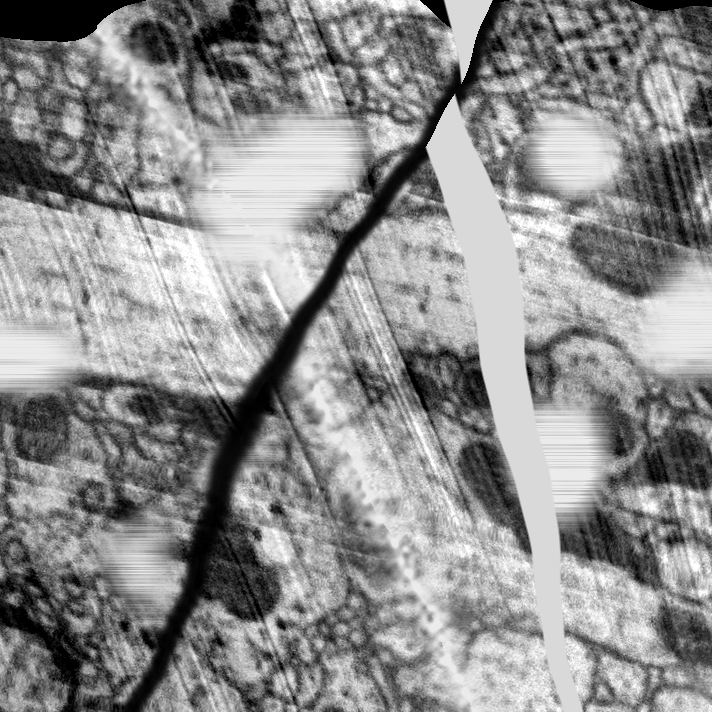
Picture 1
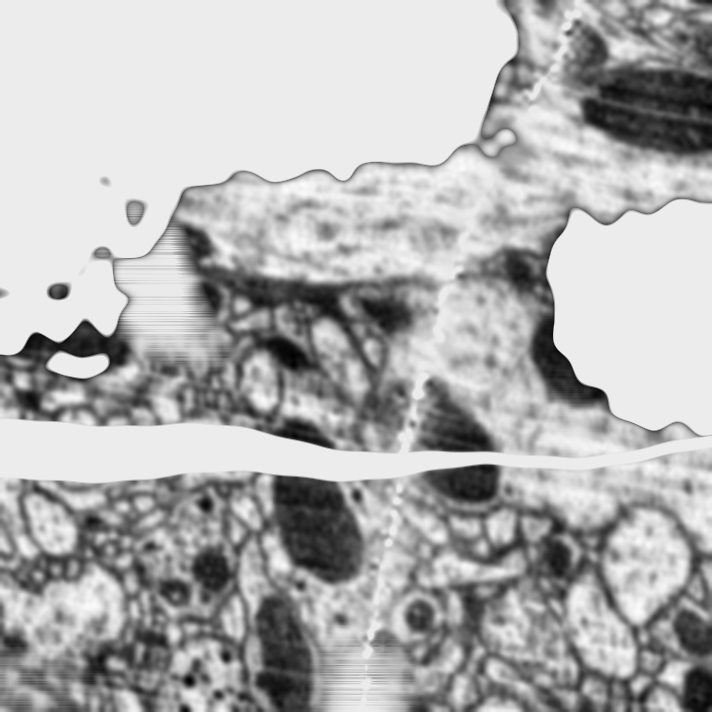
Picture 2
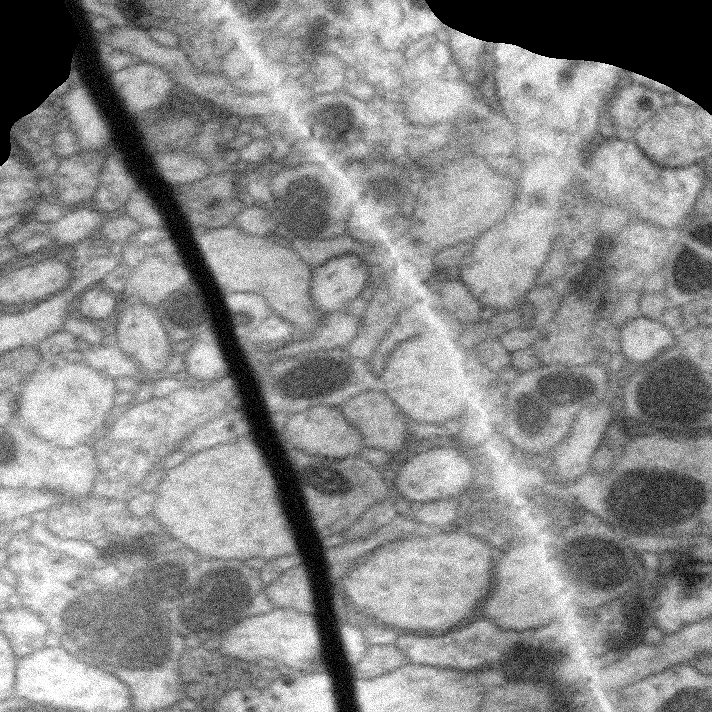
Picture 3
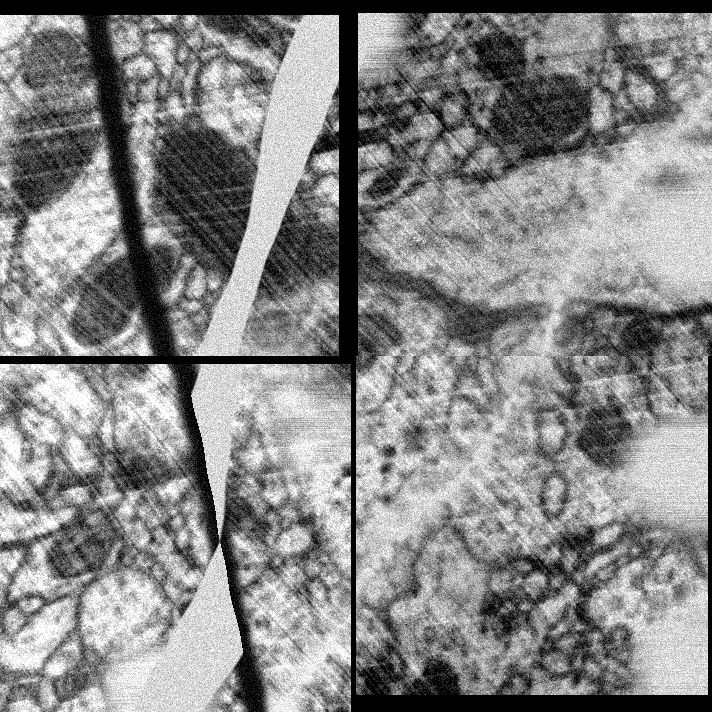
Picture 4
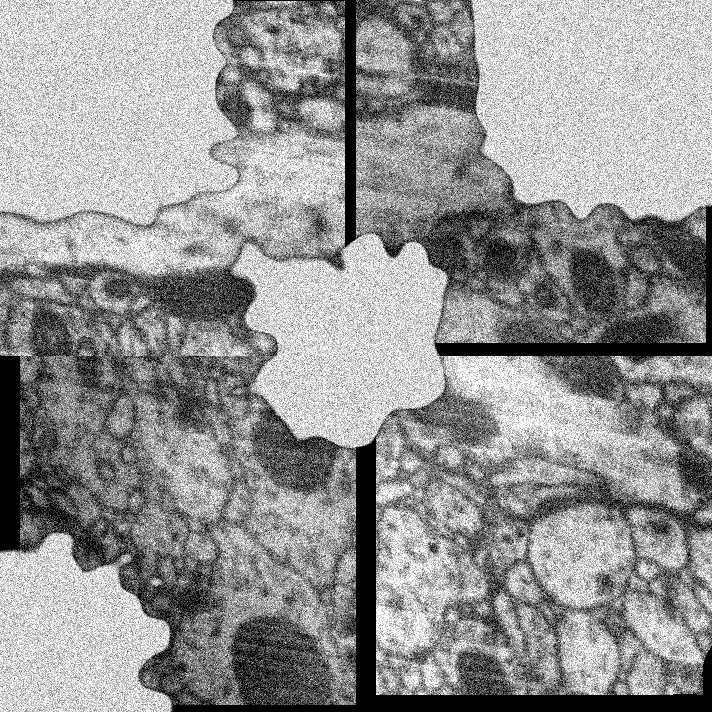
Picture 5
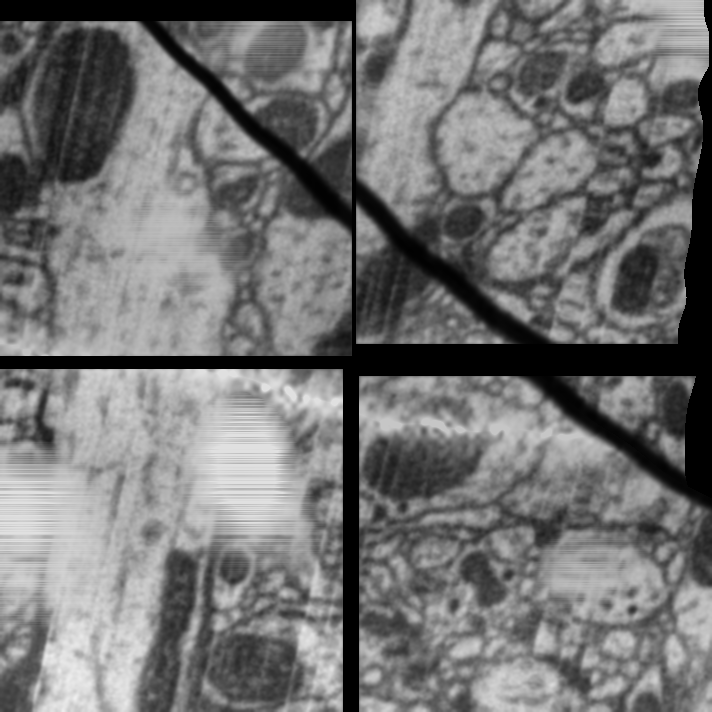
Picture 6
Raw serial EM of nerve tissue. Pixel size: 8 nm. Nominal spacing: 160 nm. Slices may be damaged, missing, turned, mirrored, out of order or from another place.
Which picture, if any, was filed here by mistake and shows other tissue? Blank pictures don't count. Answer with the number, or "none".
3

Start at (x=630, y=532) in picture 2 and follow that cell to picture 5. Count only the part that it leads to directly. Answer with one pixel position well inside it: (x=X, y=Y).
(x=583, y=554)

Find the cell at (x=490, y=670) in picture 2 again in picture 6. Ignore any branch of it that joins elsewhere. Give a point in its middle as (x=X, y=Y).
(x=592, y=241)

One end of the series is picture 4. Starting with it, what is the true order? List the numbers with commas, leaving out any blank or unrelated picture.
4, 5, 1, 6, 2

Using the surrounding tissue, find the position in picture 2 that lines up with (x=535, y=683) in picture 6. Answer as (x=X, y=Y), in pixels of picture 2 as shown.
(x=96, y=645)

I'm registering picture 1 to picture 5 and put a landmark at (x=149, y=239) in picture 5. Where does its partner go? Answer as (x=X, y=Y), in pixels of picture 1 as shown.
(x=174, y=357)

